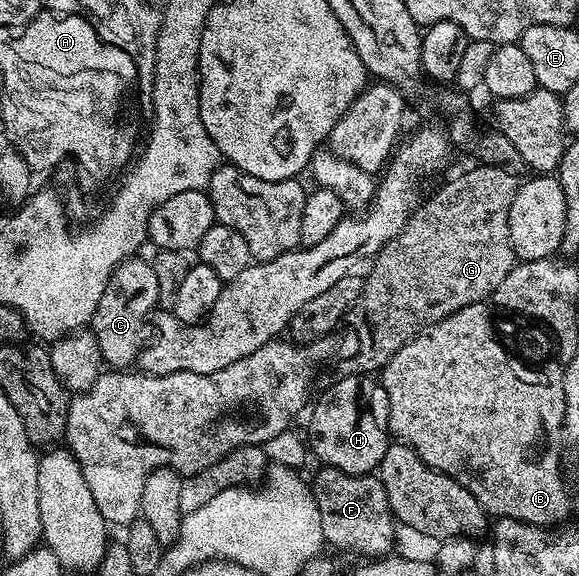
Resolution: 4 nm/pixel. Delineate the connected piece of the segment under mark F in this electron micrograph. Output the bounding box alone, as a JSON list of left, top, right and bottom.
[313,468,397,559]

